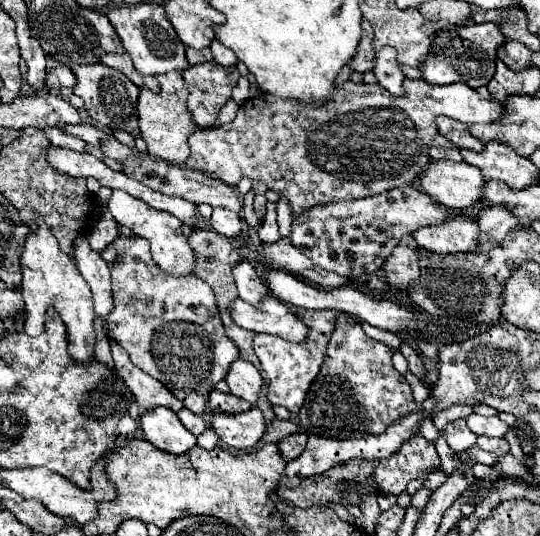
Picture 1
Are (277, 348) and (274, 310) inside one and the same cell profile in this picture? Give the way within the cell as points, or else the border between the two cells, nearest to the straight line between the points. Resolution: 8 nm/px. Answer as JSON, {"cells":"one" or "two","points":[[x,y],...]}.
{"cells":"two","points":[[255,334],[275,335],[292,343],[302,343],[302,341],[308,338],[309,329],[298,317],[296,309]]}

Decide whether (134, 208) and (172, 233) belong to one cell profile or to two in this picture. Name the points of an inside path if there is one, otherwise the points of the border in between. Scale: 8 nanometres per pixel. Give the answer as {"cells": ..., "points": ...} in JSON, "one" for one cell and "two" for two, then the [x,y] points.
{"cells":"one","points":[[153,222]]}

